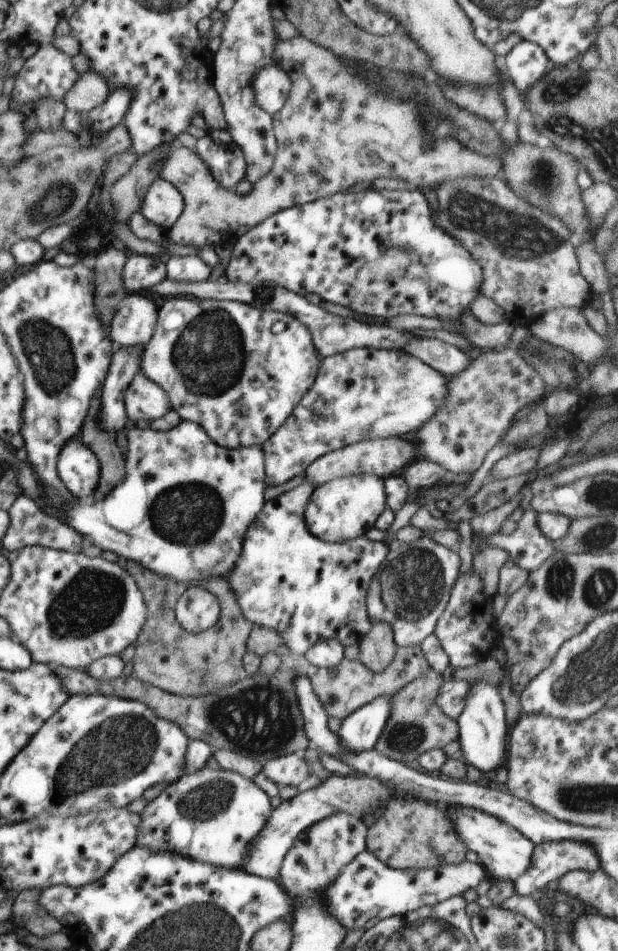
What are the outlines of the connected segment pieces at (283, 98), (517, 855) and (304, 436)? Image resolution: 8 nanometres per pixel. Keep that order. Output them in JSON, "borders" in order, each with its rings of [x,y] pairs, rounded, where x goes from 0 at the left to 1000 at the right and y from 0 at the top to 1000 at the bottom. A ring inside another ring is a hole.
{"borders":[[[[456,69],[427,70],[409,84],[414,110],[445,121],[468,104],[471,90],[471,82]]],[[[725,846],[725,858],[735,866],[736,876],[756,893],[773,899],[775,906],[796,925],[832,927],[854,917],[866,887],[830,869],[806,862],[803,858],[793,858],[793,855],[786,856],[782,852],[741,846]]],[[[570,367],[519,379],[508,404],[472,435],[427,467],[429,509],[450,512],[489,498],[515,481],[549,471],[599,462],[644,457],[663,460],[683,450],[718,426],[727,416],[727,400],[678,376],[657,374],[650,367]]]]}

